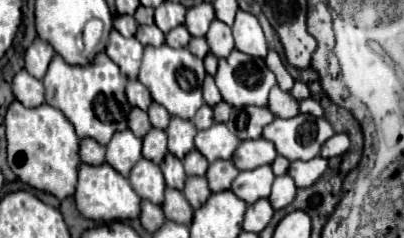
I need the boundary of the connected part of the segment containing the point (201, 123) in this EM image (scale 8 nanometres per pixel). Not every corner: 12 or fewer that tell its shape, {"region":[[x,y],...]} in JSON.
{"region":[[203,105],[193,117],[195,127],[209,129],[213,121],[213,109]]}

